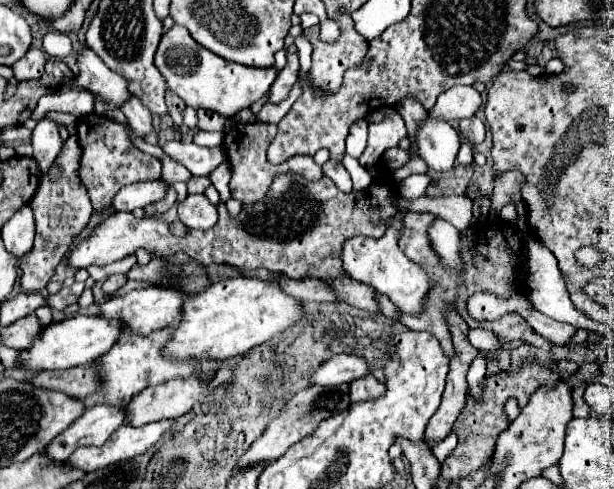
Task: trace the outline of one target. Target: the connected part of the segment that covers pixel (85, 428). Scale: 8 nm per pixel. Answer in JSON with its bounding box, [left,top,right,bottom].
[45,404,125,464]

